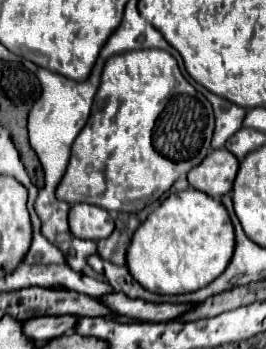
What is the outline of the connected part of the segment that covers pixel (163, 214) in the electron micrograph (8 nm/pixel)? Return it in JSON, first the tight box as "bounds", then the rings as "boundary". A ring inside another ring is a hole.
{"bounds":[126,188,234,294],"boundary":[[[186,188],[170,194],[138,226],[126,254],[132,278],[156,294],[186,294],[204,288],[228,266],[234,250],[234,228],[226,208],[208,194]]]}

